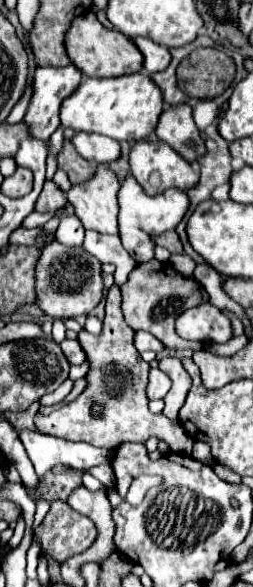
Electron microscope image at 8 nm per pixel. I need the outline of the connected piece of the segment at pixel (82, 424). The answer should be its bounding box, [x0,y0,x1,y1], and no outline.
[34,285,192,455]

